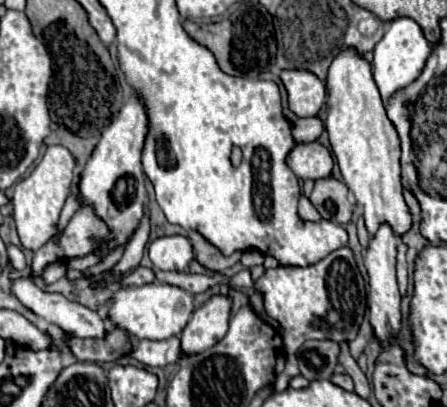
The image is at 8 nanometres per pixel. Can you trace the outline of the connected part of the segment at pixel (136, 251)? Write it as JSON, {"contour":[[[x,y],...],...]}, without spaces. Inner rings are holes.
{"contour":[[[146,207],[144,209],[144,217],[140,219],[138,229],[132,233],[122,259],[114,267],[116,275],[122,275],[122,273],[126,273],[126,271],[130,271],[130,269],[134,269],[134,267],[140,265],[140,259],[142,259],[144,247],[148,243],[148,237],[150,237],[150,213],[148,213],[148,207]]]}

